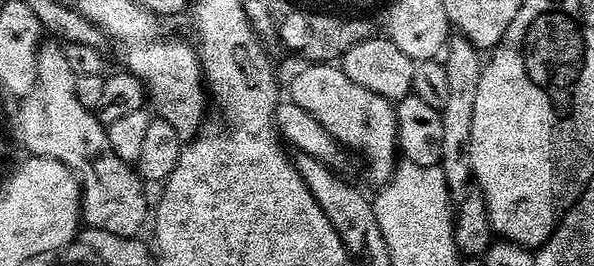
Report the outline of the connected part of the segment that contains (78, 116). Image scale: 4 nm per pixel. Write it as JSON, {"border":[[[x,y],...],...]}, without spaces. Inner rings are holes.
{"border":[[[53,38],[43,39],[38,45],[36,58],[36,82],[28,94],[21,97],[18,108],[18,136],[27,148],[30,156],[43,156],[58,160],[78,179],[78,187],[82,193],[81,219],[91,228],[109,230],[112,234],[121,236],[138,236],[141,233],[142,223],[148,220],[148,204],[146,208],[146,192],[144,181],[137,171],[127,161],[122,160],[112,150],[112,142],[108,142],[106,125],[101,124],[97,115],[91,109],[80,106],[76,99],[76,76],[68,67],[64,58],[64,47]]]}

